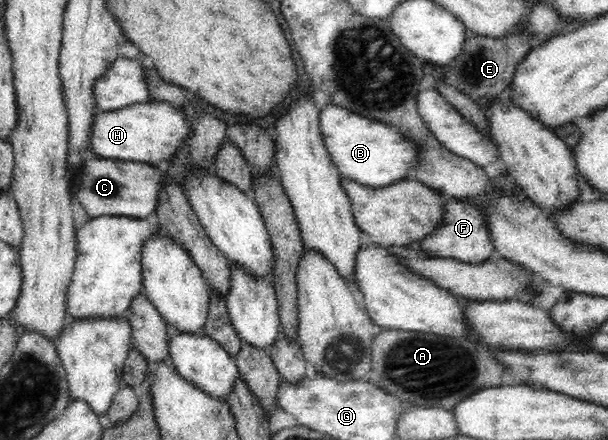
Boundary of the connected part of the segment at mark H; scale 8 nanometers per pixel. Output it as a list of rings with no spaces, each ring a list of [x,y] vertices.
[[[151,100],[131,103],[117,110],[105,111],[104,114],[95,114],[86,148],[101,158],[165,166],[173,159],[186,136],[185,114],[167,102]]]

